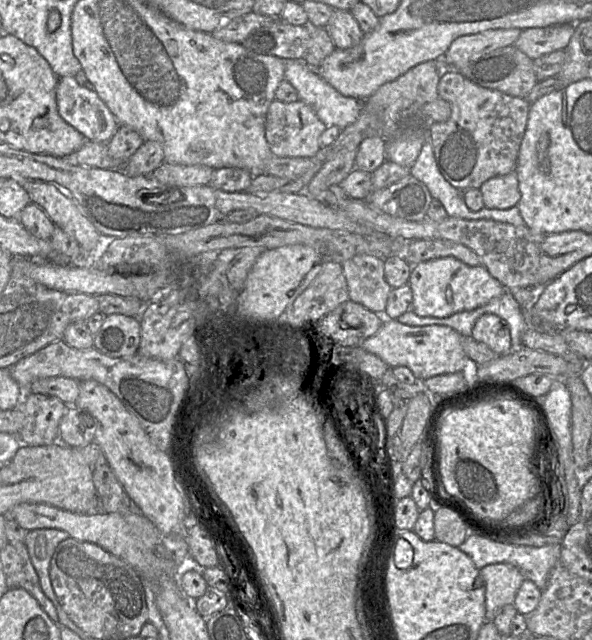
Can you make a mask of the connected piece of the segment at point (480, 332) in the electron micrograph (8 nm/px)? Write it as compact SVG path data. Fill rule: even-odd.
M484 314L477 319L472 329L472 338L484 343L498 355L512 351L510 328L507 322L495 314Z

